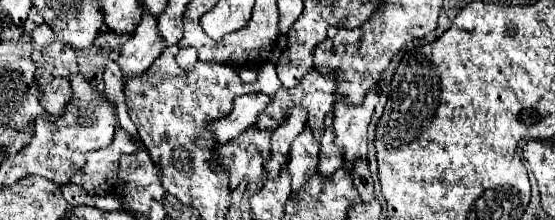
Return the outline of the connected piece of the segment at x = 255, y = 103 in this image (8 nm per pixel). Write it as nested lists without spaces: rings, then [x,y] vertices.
[[[250,92],[238,98],[234,102],[234,112],[230,112],[226,120],[214,120],[214,124],[210,124],[210,130],[216,134],[218,144],[226,144],[228,140],[242,134],[246,128],[254,126],[258,120],[258,114],[264,112],[270,100],[272,98],[262,92]]]

